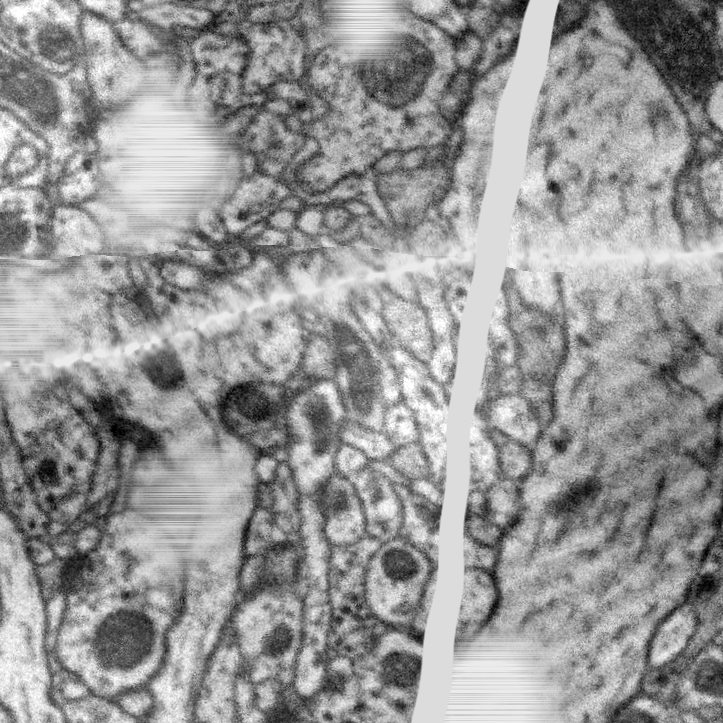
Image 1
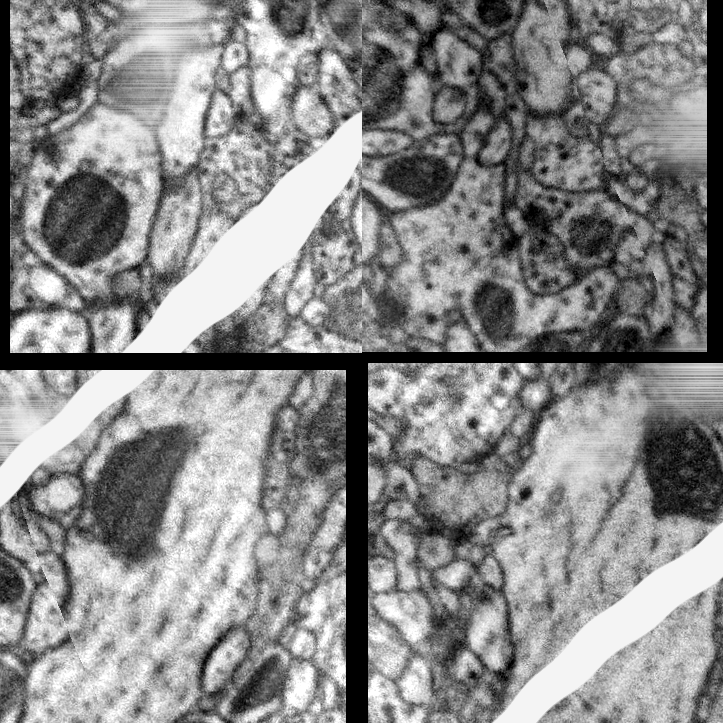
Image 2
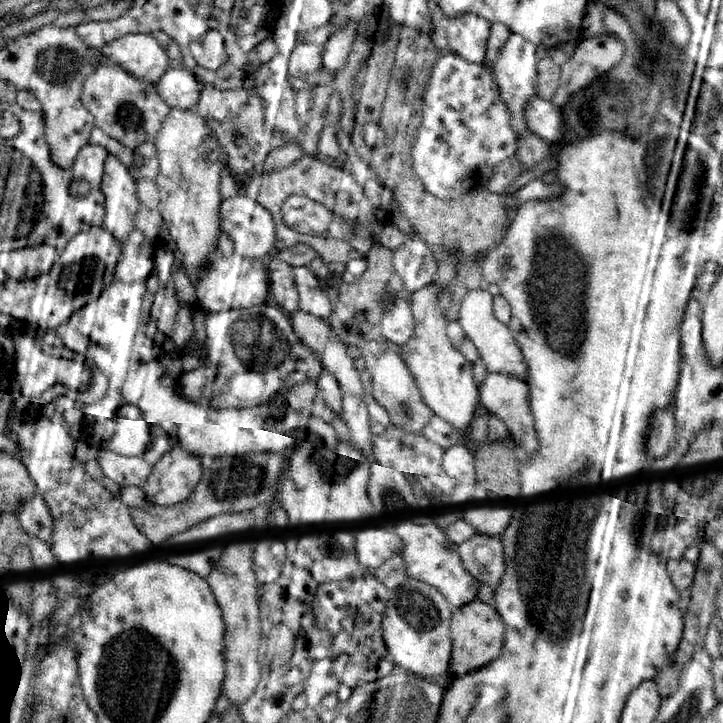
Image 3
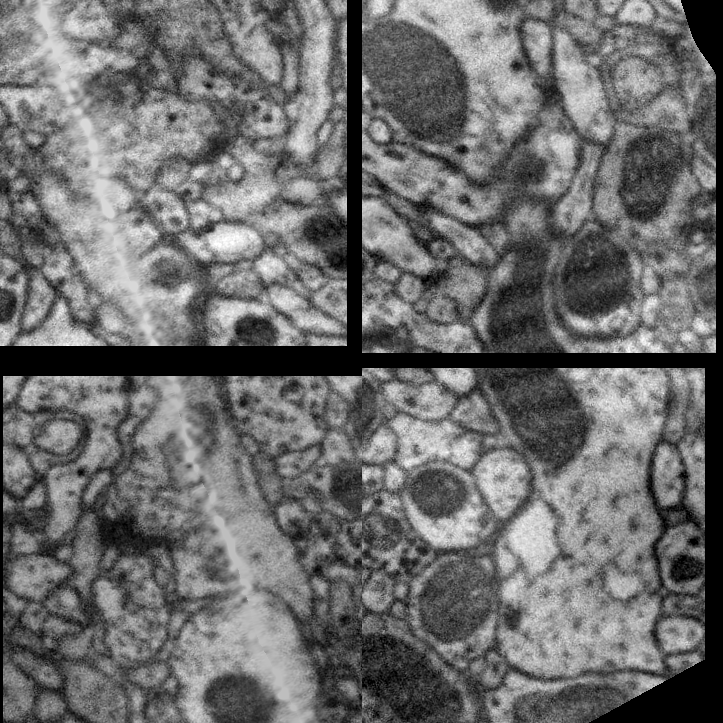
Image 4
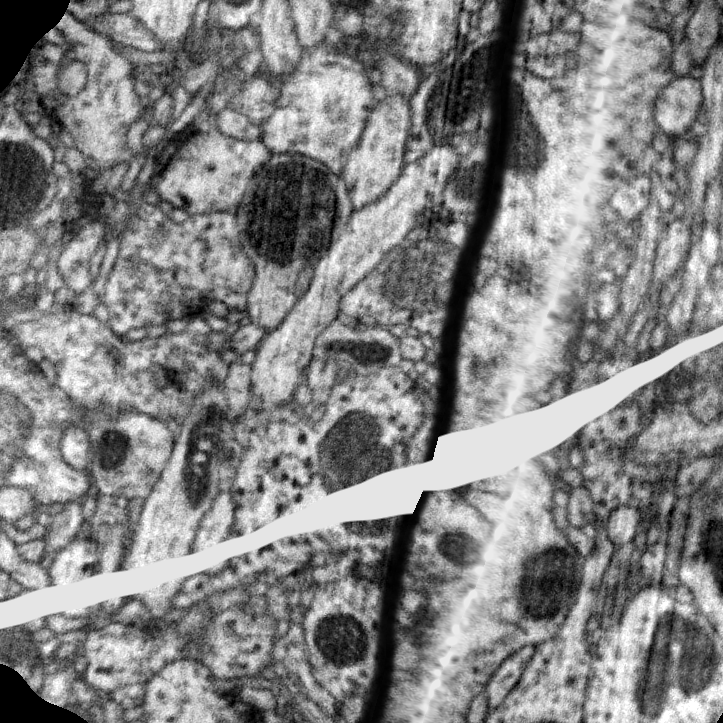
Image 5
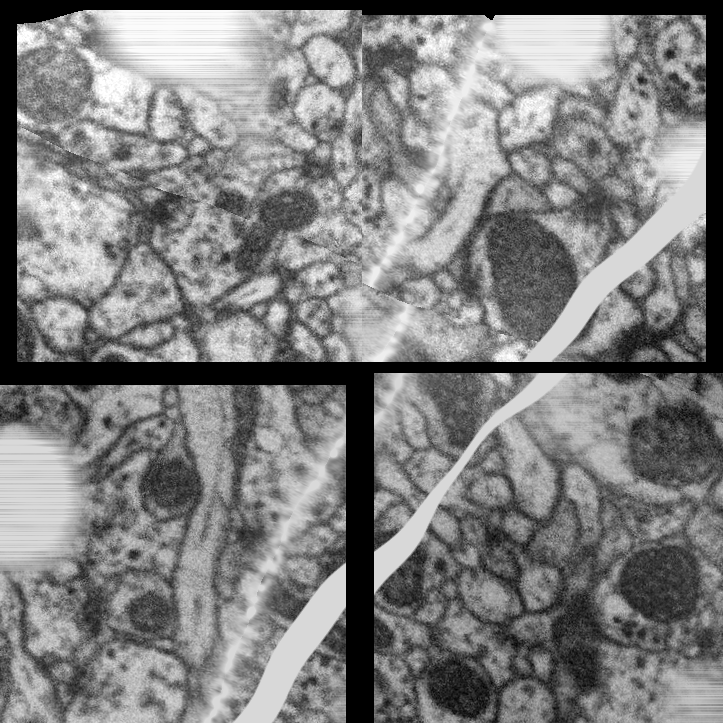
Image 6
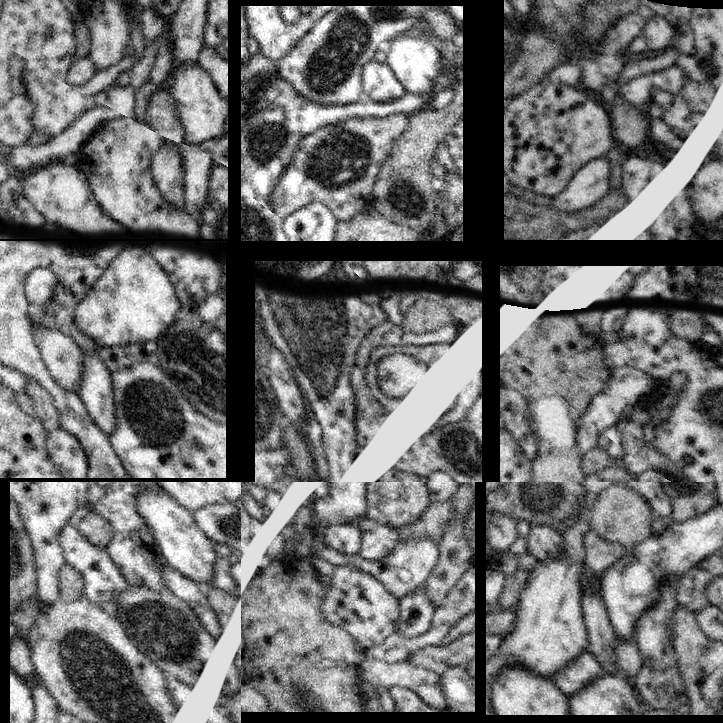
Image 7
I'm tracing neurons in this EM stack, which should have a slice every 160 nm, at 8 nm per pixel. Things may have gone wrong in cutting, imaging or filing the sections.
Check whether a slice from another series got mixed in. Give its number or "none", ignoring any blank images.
5

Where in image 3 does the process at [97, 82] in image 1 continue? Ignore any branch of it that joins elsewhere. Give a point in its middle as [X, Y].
[189, 180]

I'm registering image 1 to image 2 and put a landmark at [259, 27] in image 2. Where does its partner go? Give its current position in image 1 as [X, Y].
[293, 439]

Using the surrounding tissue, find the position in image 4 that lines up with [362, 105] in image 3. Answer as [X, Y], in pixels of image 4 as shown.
[148, 20]

